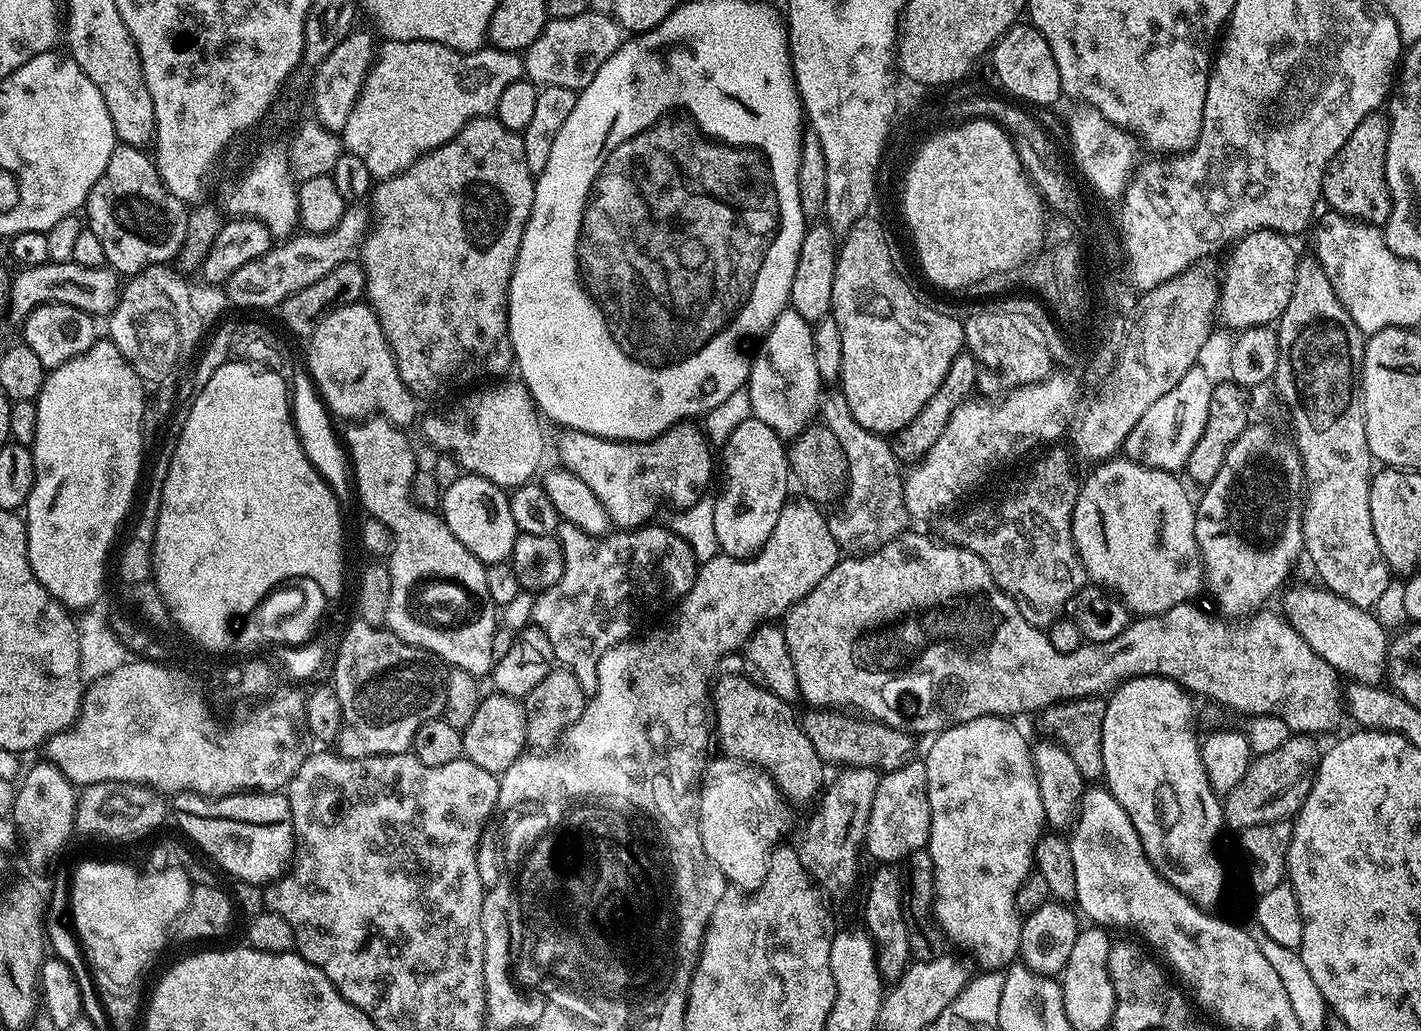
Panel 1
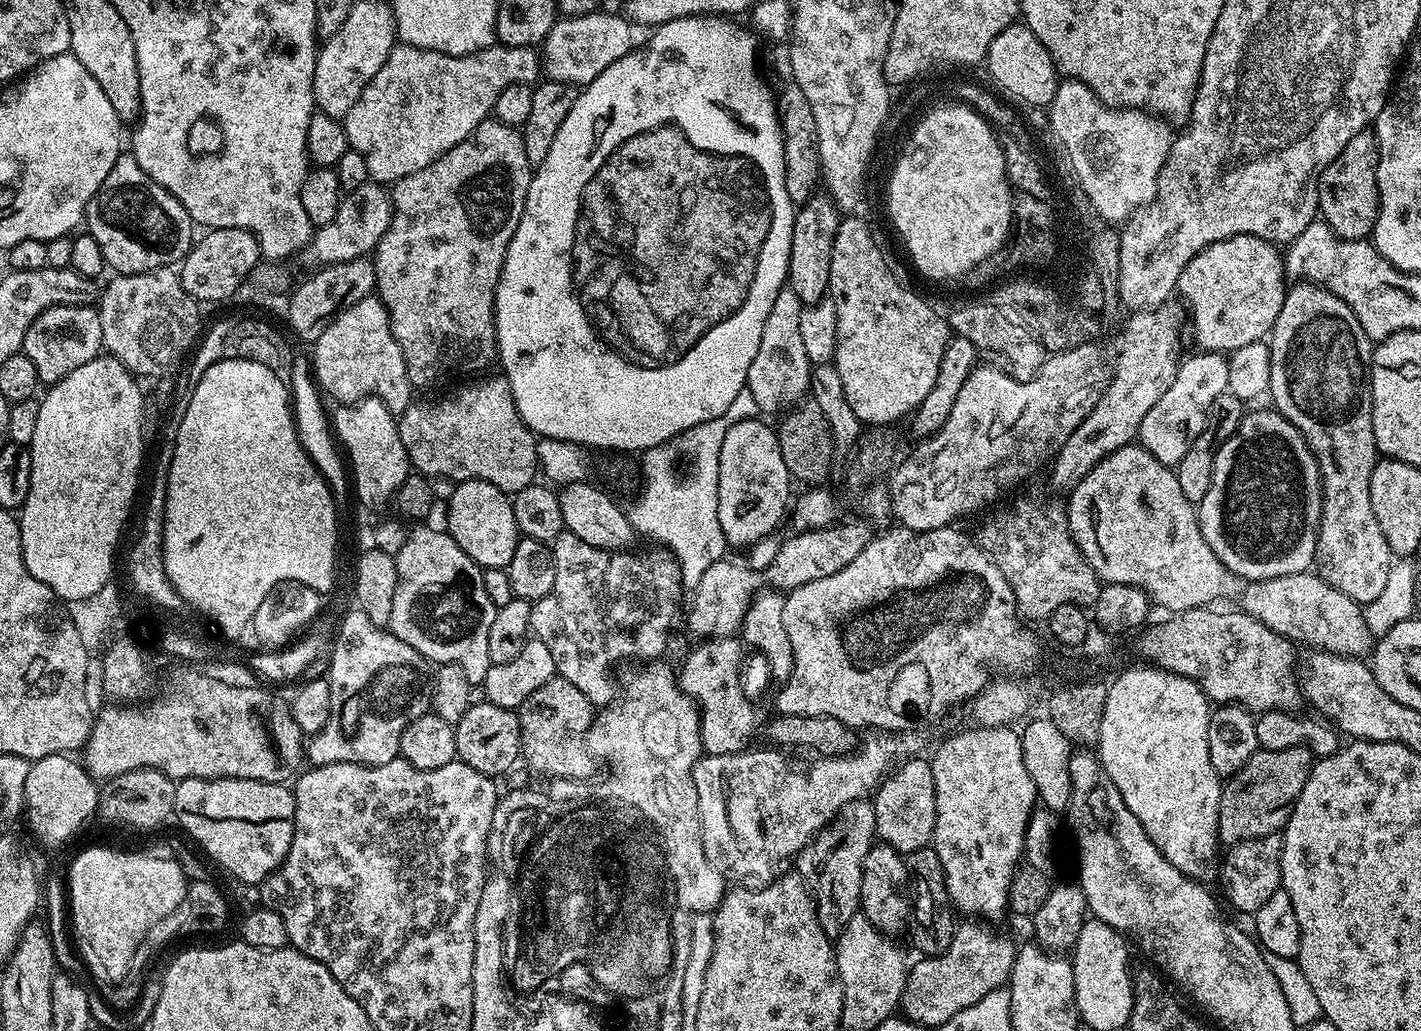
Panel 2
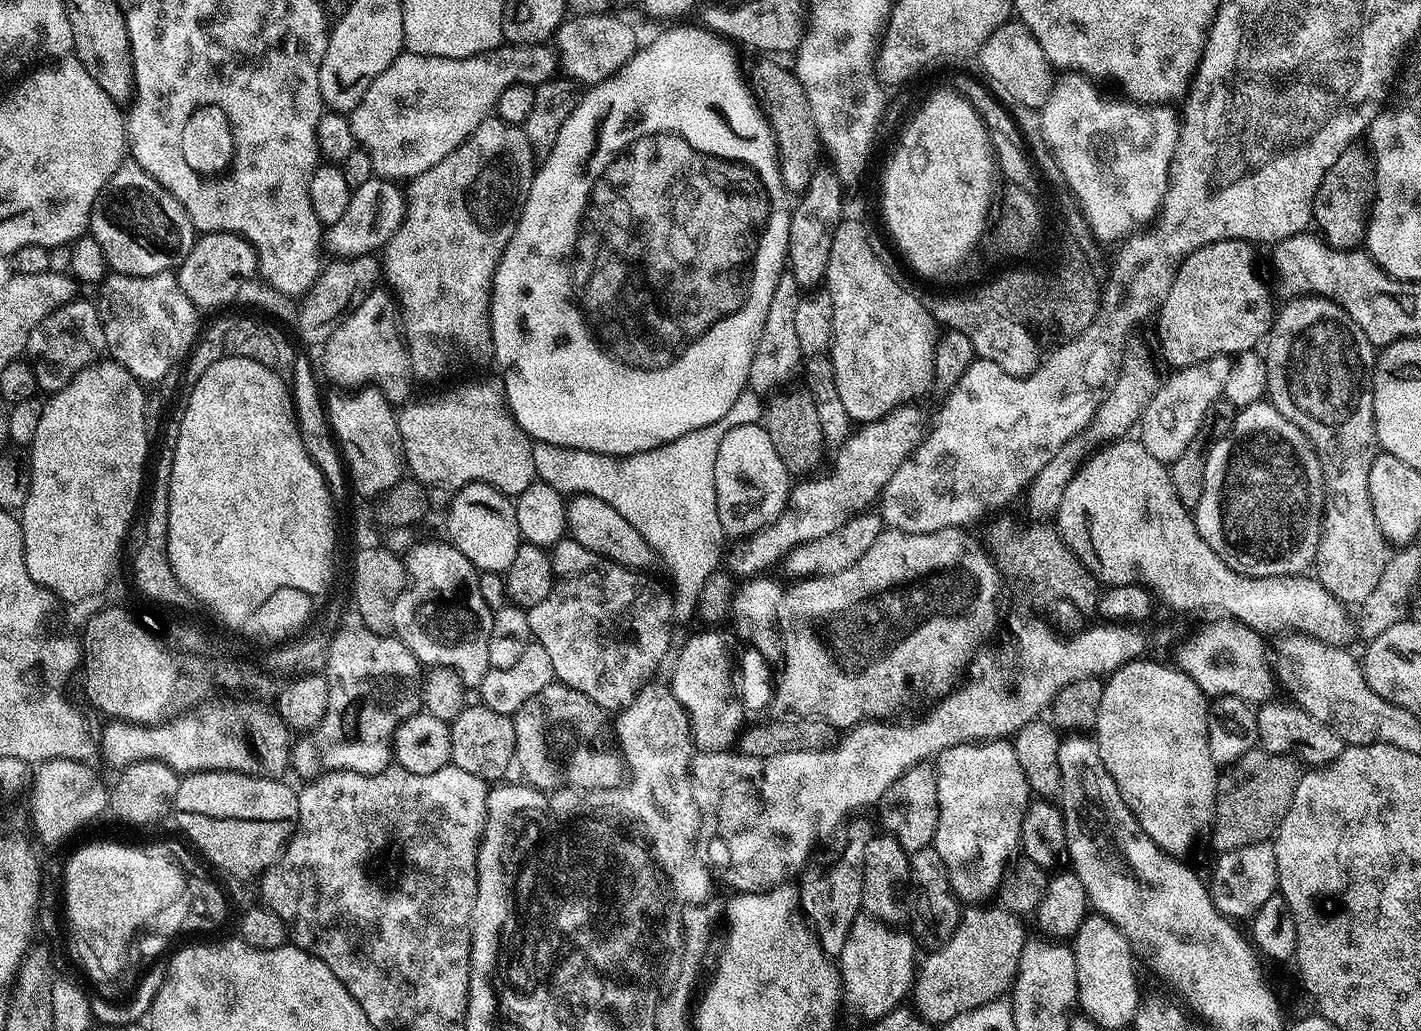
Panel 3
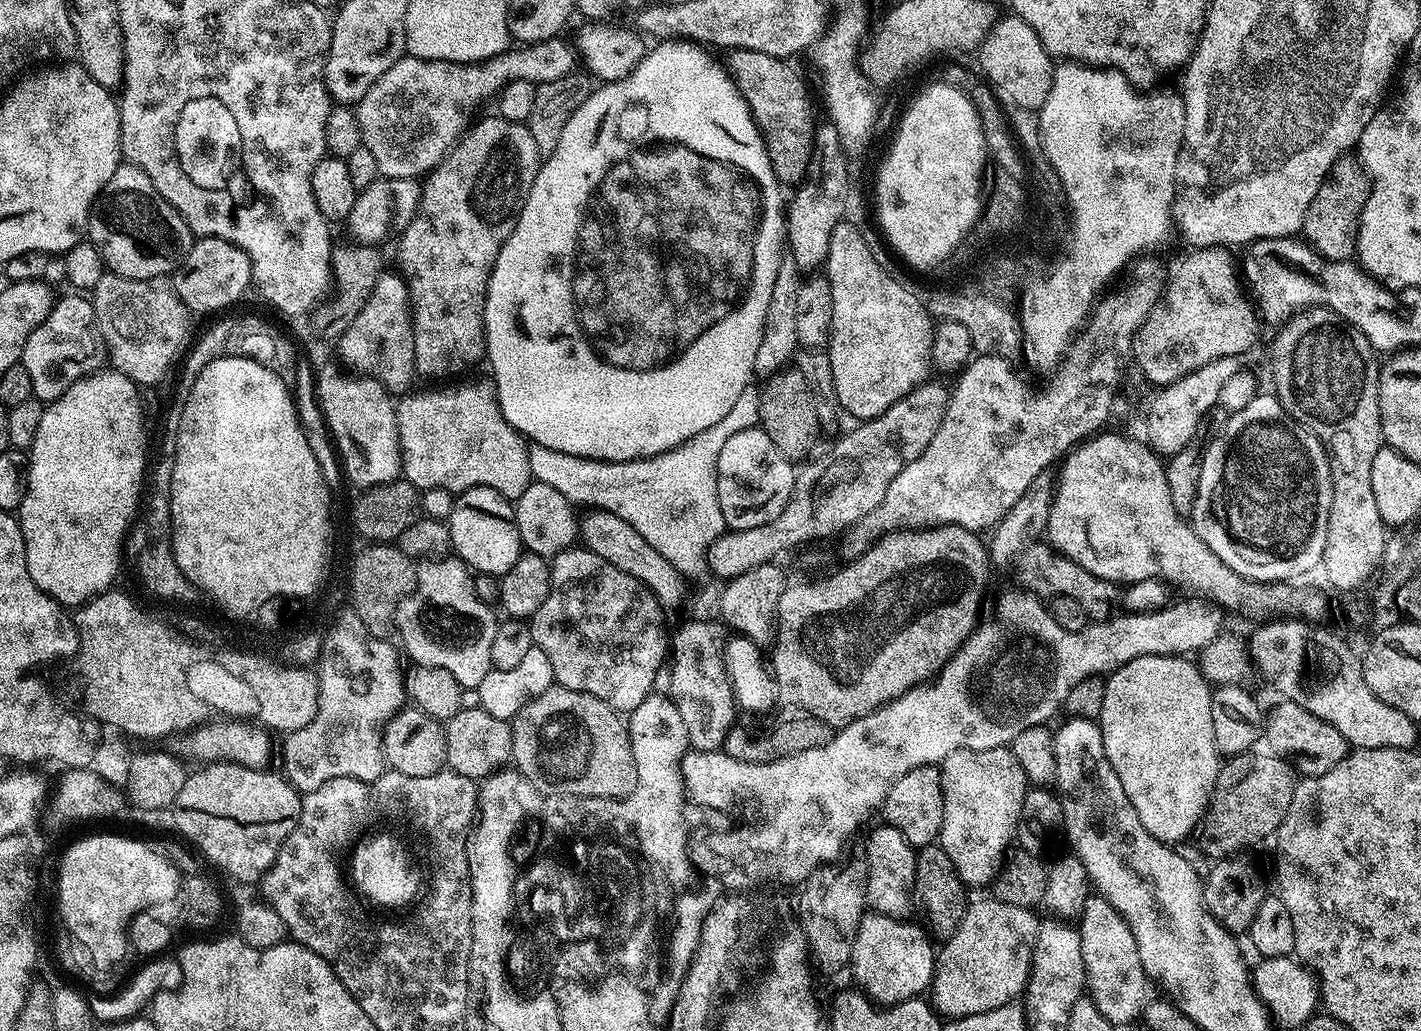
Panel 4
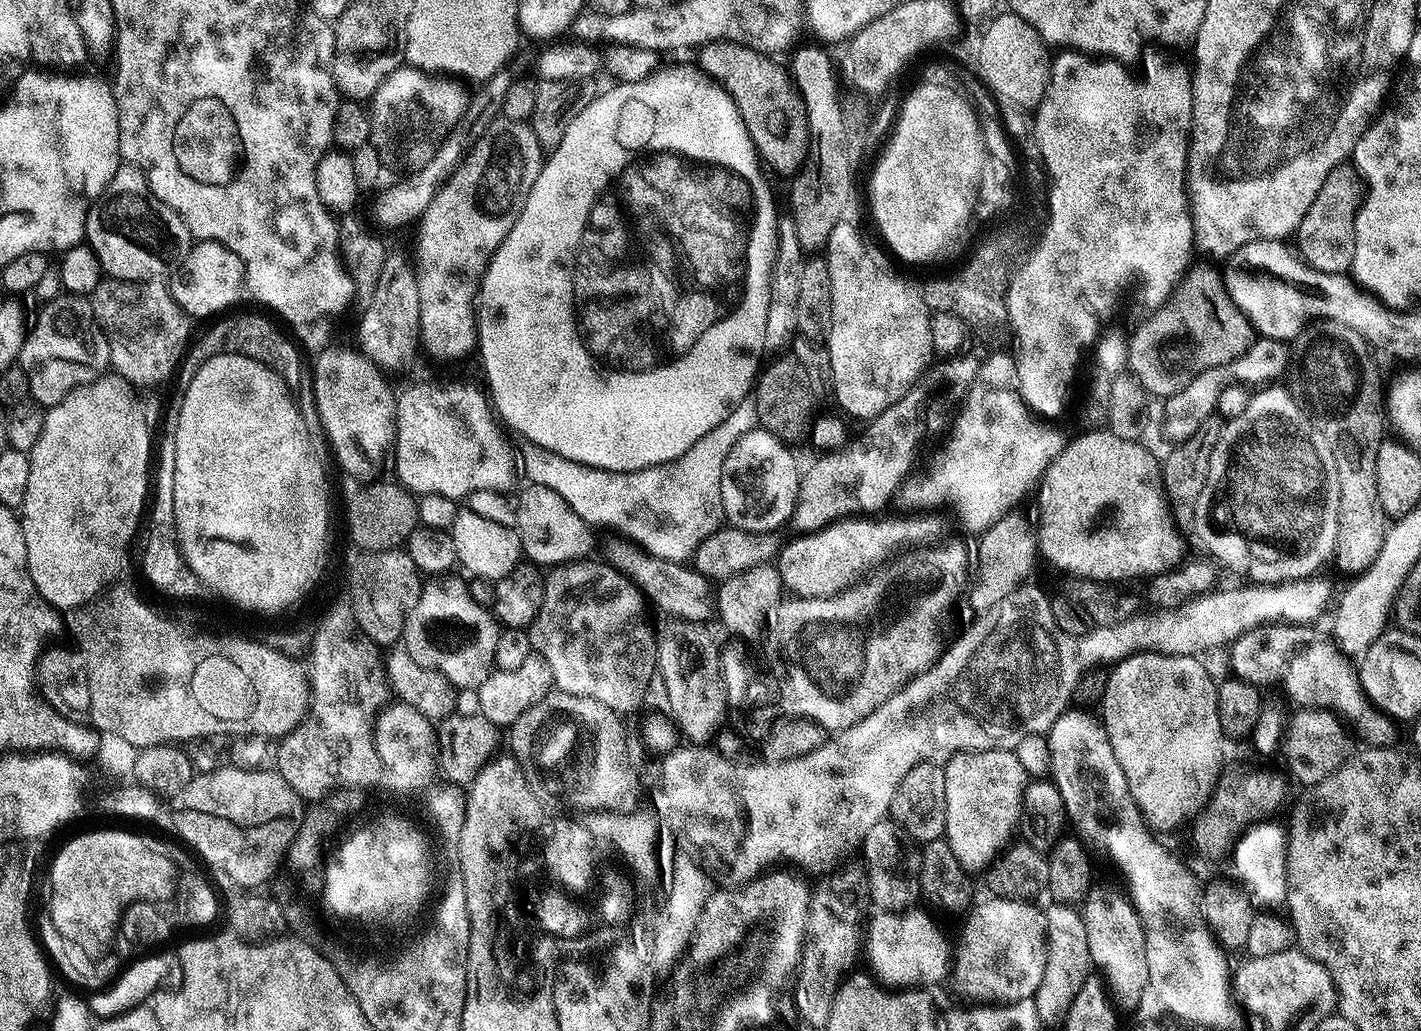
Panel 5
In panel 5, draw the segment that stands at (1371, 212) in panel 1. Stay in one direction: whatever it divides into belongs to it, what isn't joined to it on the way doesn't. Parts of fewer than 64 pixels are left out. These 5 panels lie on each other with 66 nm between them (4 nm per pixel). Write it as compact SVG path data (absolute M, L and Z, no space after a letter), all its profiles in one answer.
M1351 162L1334 166L1334 170L1326 174L1326 182L1322 182L1322 190L1314 194L1314 202L1310 202L1310 210L1306 210L1306 218L1302 218L1294 233L1295 251L1308 268L1323 274L1344 274L1351 269L1354 262L1356 215L1360 203L1364 200L1365 191L1360 171Z

